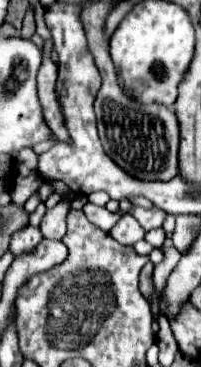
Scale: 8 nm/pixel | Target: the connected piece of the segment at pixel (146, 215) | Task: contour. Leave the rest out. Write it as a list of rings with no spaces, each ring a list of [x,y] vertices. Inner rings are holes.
[[[131,207],[129,213],[139,221],[139,225],[145,229],[145,231],[151,231],[151,229],[157,229],[163,225],[167,213],[159,207],[151,207],[151,209],[143,209],[143,207]]]

